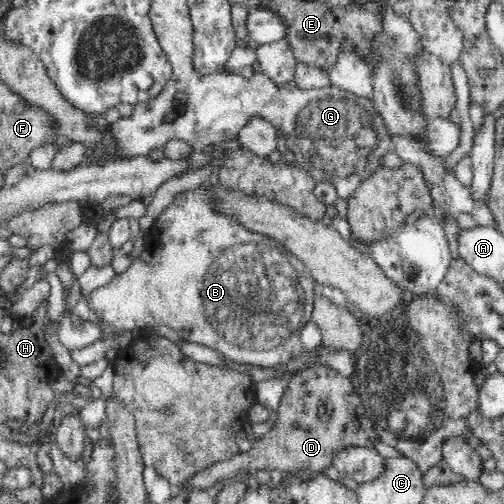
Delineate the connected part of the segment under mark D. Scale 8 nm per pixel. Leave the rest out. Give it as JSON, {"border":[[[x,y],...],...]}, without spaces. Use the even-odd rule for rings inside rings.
{"border":[[[314,364],[294,375],[294,380],[286,386],[282,396],[278,418],[274,426],[258,437],[251,449],[245,454],[238,454],[232,460],[213,464],[206,472],[198,472],[183,487],[206,491],[214,489],[215,483],[228,480],[240,469],[246,471],[290,471],[294,474],[304,469],[317,473],[331,467],[332,454],[344,446],[366,446],[373,448],[377,442],[372,421],[366,416],[366,409],[354,388],[350,378],[340,374],[330,365]]]}

